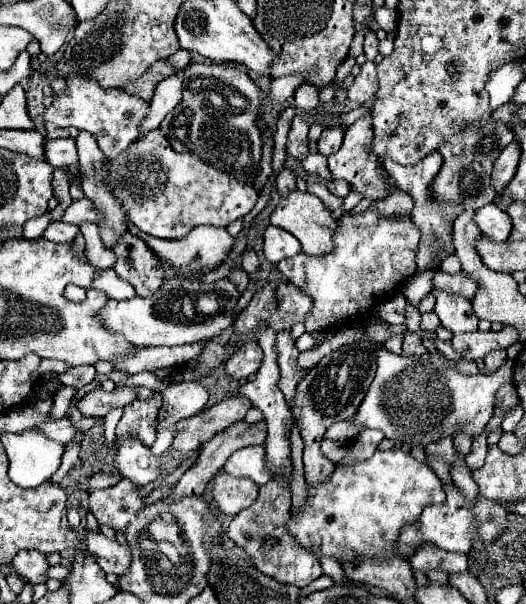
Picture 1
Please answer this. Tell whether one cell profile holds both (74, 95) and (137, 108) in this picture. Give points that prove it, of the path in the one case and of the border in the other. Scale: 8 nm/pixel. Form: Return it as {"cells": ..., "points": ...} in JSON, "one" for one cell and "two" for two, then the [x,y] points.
{"cells":"one","points":[[106,116],[119,110]]}

